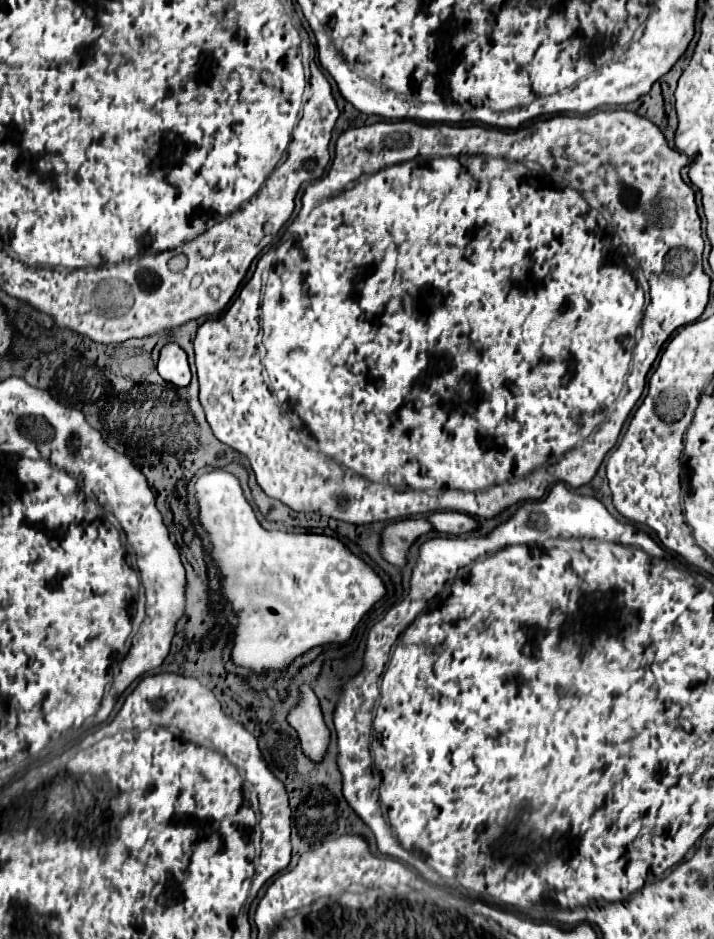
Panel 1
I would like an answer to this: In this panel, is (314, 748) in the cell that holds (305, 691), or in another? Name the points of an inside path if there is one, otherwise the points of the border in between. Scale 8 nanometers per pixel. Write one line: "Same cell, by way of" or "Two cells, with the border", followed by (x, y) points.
Same cell, by way of (314, 720)

